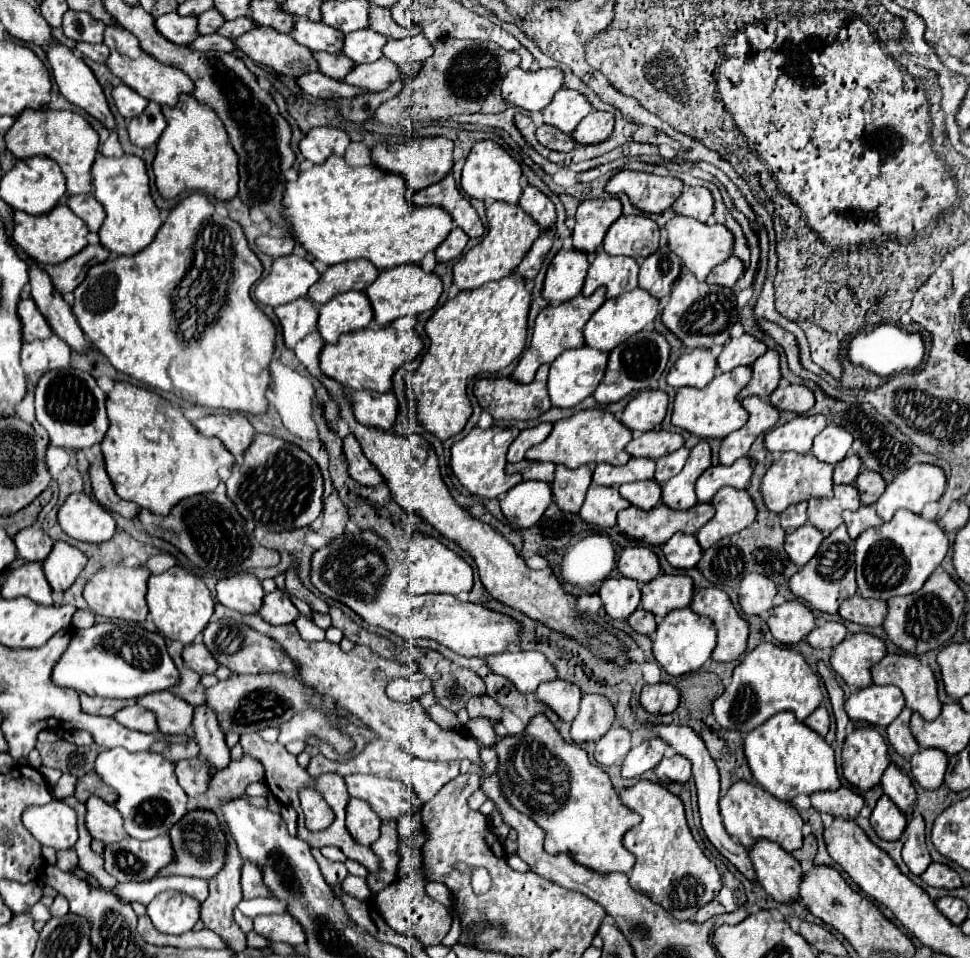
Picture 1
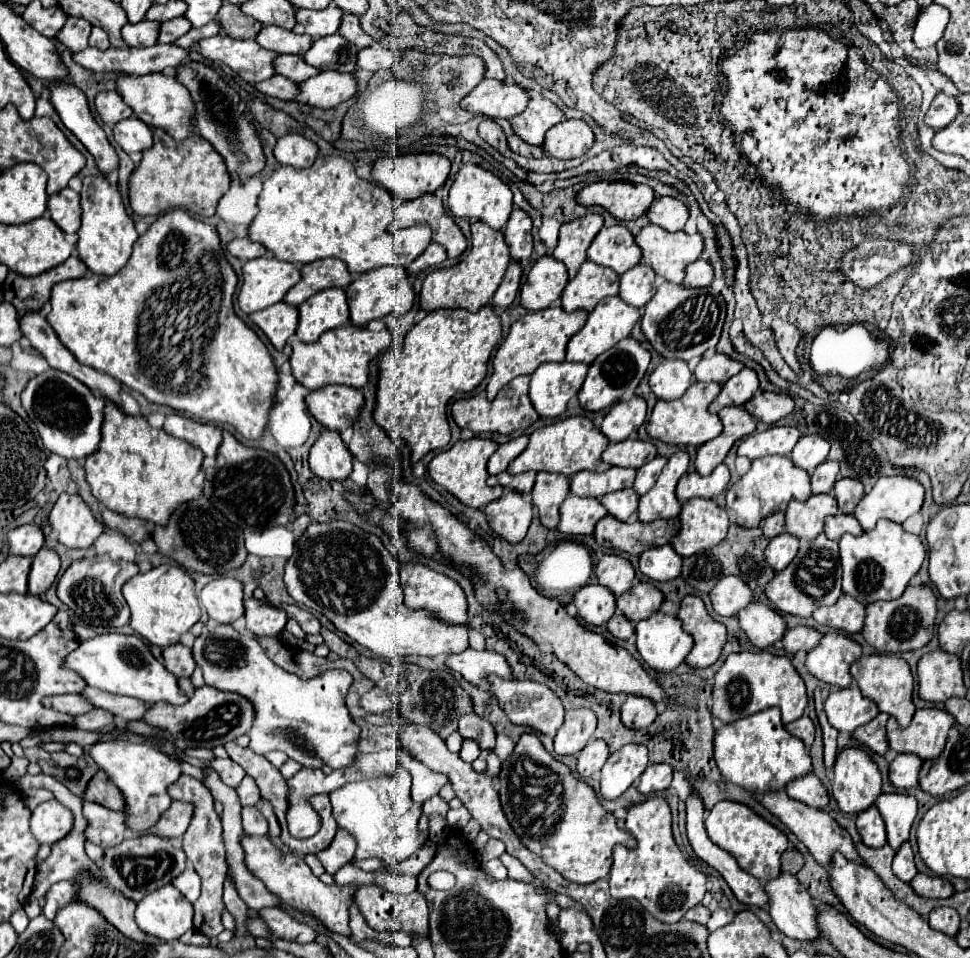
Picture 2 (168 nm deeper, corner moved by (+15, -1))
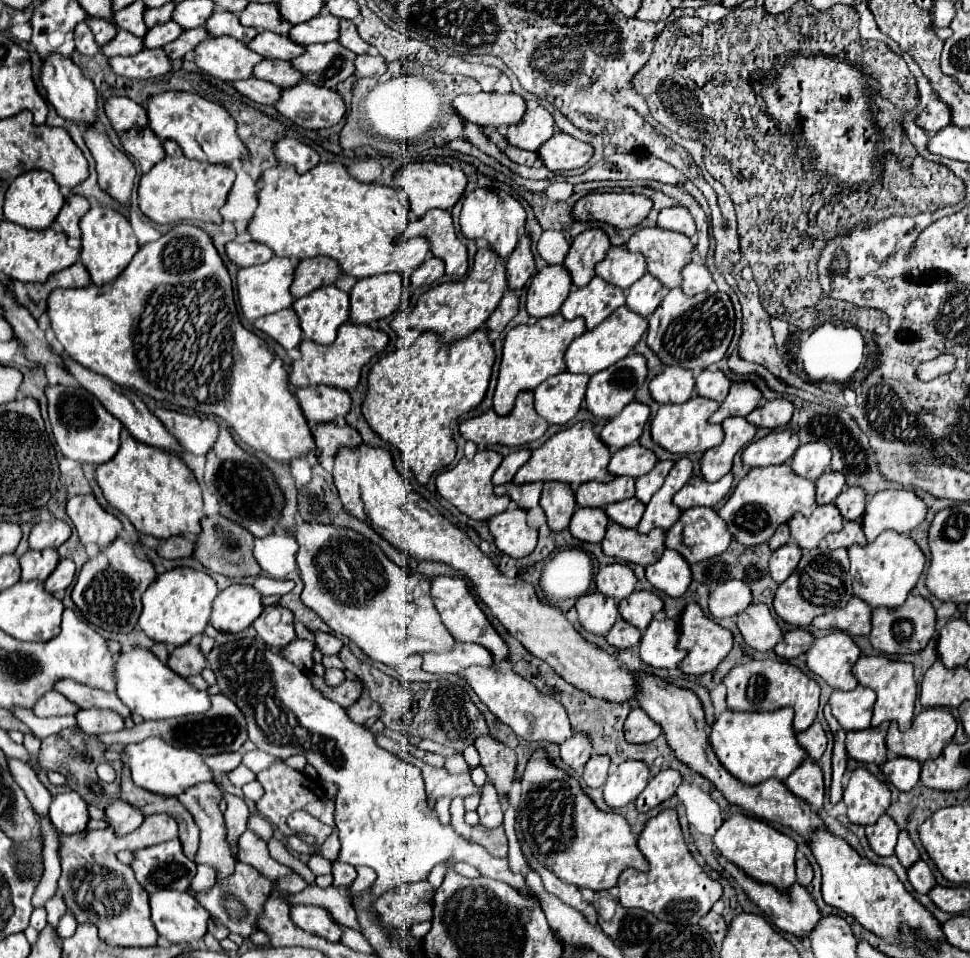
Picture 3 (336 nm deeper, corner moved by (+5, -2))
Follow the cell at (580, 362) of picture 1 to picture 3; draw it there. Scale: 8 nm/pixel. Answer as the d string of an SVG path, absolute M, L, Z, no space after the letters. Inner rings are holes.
M561 372L547 380L543 380L535 388L535 410L549 424L567 424L585 398L585 390L589 384L587 374Z

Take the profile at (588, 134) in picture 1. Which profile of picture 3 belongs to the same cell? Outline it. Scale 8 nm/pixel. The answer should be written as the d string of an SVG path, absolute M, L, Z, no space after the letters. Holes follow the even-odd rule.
M557 132L539 148L539 158L549 170L573 170L585 166L593 156L593 146L573 138L571 134Z

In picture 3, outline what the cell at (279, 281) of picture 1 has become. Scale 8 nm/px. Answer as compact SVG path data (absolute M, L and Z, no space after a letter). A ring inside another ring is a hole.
M273 256L269 262L241 268L237 274L237 292L239 292L239 304L243 316L247 320L257 320L265 314L273 314L289 308L293 304L293 296L289 294L293 278L295 278L295 262L291 258Z

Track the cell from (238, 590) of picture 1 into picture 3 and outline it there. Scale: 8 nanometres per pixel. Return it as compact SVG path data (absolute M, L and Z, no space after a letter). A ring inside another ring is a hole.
M231 584L213 600L211 626L221 632L241 632L261 614L261 594L247 584Z

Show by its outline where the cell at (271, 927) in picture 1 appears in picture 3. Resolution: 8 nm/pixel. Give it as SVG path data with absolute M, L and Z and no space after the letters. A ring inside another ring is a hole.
M293 906L291 920L309 934L321 936L329 942L339 942L341 928L331 920L329 912L319 906Z

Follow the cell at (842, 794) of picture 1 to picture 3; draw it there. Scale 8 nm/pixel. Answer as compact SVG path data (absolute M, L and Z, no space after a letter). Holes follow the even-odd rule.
M807 758L787 780L785 786L799 798L811 804L813 810L823 808L825 800L825 784L823 784L823 772L819 764L811 758Z

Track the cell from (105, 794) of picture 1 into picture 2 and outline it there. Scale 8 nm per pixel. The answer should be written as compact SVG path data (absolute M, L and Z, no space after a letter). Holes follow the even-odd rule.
M97 773L87 791L85 797L87 801L95 801L107 809L115 809L115 811L125 811L125 799L121 797L121 791L117 789L117 785L113 785L113 781L109 781L109 777L105 777L105 773Z

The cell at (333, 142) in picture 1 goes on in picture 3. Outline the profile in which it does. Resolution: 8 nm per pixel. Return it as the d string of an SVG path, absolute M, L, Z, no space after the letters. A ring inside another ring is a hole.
M283 138L275 142L275 156L281 164L295 166L299 174L309 172L319 162L319 154L297 138Z

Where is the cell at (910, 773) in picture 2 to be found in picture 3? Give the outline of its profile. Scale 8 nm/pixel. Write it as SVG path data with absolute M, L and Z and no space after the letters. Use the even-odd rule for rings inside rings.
M897 758L889 760L883 764L883 774L887 780L899 788L901 792L909 792L917 786L919 774L921 774L921 764L915 762L913 758Z

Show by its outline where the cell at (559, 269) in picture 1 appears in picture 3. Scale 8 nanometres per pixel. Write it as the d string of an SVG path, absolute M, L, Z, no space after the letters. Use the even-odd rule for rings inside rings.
M563 264L541 268L527 288L527 312L533 318L545 318L559 312L571 290L571 274Z

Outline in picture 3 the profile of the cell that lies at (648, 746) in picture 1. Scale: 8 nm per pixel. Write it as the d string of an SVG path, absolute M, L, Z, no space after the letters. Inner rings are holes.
M625 760L609 774L603 794L611 808L621 808L635 800L649 782L649 766L641 760Z

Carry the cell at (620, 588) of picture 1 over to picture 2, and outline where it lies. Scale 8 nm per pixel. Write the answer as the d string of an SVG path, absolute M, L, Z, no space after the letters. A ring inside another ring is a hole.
M585 585L573 595L579 617L589 625L603 625L615 613L615 595L601 585Z

